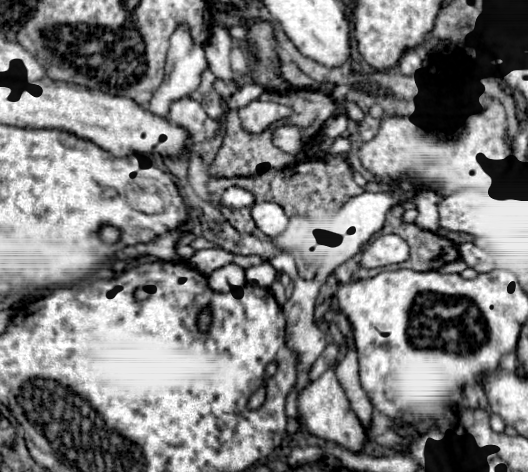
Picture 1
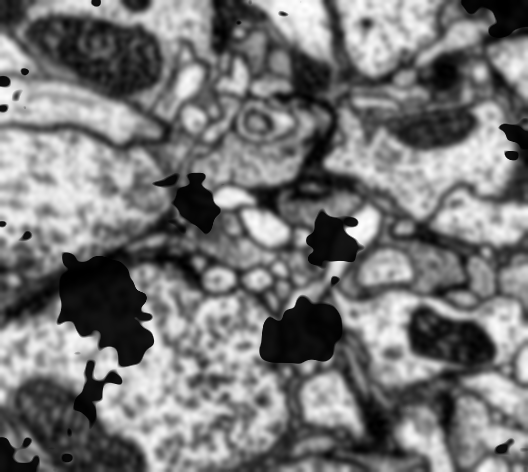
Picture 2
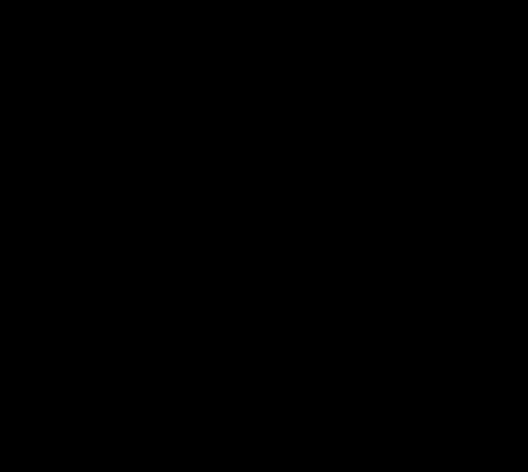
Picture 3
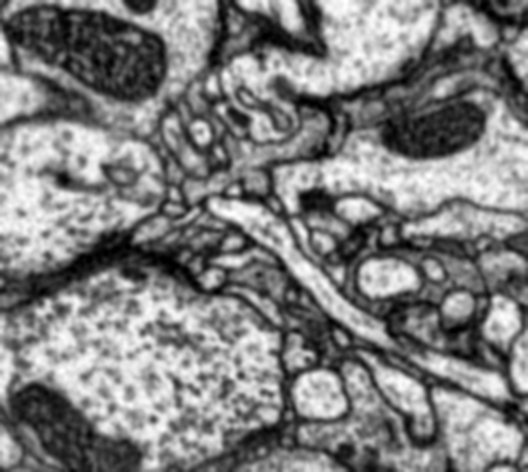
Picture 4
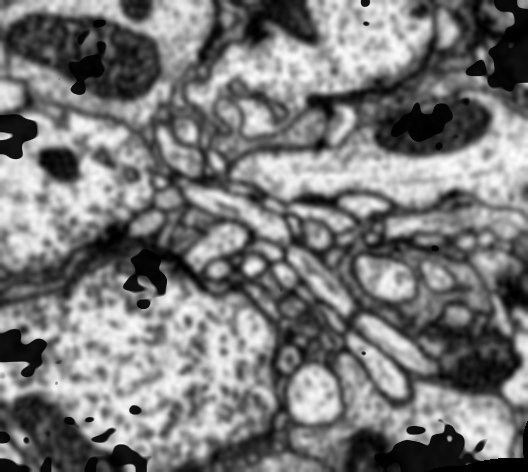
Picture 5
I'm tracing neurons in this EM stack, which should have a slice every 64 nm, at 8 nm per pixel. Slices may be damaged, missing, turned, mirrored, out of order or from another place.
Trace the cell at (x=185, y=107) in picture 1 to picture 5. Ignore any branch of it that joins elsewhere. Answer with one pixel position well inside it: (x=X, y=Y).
(x=187, y=130)

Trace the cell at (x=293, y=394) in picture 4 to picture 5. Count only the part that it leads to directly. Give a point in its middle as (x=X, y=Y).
(x=314, y=395)

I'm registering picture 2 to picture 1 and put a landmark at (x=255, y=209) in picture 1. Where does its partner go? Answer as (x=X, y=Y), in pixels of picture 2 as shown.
(x=250, y=215)

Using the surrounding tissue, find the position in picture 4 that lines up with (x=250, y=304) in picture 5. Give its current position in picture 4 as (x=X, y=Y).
(x=250, y=310)

